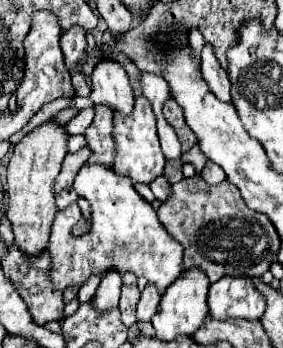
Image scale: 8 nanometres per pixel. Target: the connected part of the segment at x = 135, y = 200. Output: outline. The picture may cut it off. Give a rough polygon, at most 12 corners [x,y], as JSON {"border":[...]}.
{"border":[[85,163],[71,187],[91,231],[51,233],[51,279],[133,271],[165,287],[181,275],[169,239],[129,177]]}

